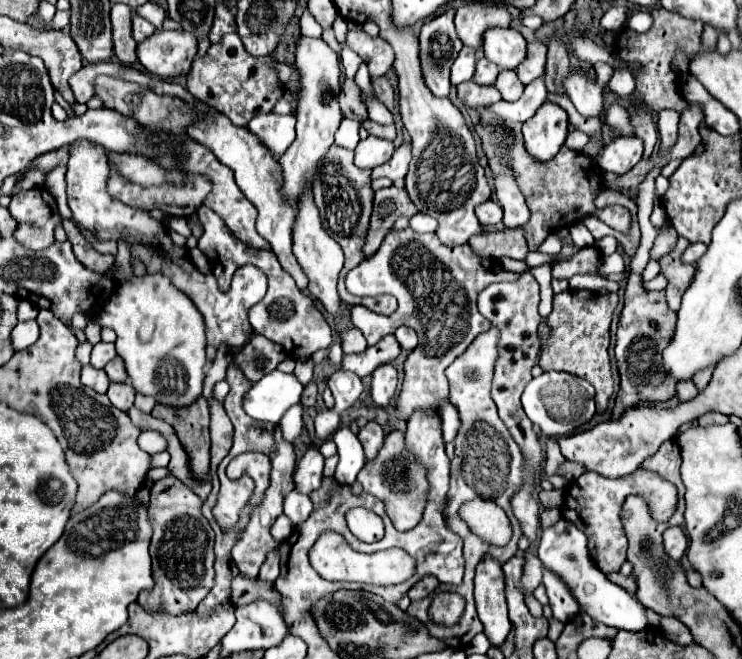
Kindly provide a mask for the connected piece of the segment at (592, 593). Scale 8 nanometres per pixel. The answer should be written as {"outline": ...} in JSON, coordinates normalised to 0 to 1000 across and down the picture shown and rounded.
{"outline":[[[755,786],[749,795],[730,804],[725,847],[739,865],[757,874],[757,880],[768,889],[774,907],[779,910],[782,926],[795,932],[801,941],[806,941],[817,950],[825,950],[833,956],[849,956],[849,959],[871,956],[873,950],[879,950],[871,938],[871,923],[857,910],[857,904],[844,898],[841,892],[825,886],[806,865],[806,859],[801,859],[790,825],[792,825],[792,819],[790,819],[787,807],[782,807],[771,792],[763,792],[760,786]]]}

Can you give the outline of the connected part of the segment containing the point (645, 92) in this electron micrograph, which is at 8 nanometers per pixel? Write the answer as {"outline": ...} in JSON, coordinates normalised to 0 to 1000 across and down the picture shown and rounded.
{"outline":[[[884,12],[879,15],[879,42],[871,52],[852,52],[849,46],[841,49],[838,67],[830,70],[833,85],[841,94],[860,94],[865,100],[865,109],[854,112],[857,118],[857,137],[849,146],[852,152],[868,155],[881,170],[889,170],[895,164],[906,164],[911,170],[919,170],[925,164],[925,152],[914,143],[914,127],[911,127],[911,109],[906,109],[903,94],[908,88],[911,73],[922,73],[925,79],[941,79],[943,76],[943,52],[946,52],[946,33],[935,33],[927,27],[919,27],[916,21],[903,21],[900,15]]]}

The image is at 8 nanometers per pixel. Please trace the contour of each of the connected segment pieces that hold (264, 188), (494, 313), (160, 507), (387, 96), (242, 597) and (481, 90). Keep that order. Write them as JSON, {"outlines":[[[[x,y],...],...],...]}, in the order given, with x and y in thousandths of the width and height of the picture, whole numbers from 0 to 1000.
{"outlines":[[[[283,167],[283,173],[278,173],[278,185],[267,185],[267,188],[256,191],[253,206],[259,212],[270,215],[272,222],[280,222],[299,249],[305,249],[315,258],[321,285],[329,291],[329,297],[348,319],[348,334],[345,334],[348,355],[364,370],[364,376],[375,388],[380,407],[399,425],[399,434],[404,440],[412,440],[415,422],[394,385],[394,343],[396,343],[399,328],[396,328],[396,319],[380,307],[377,255],[375,255],[375,246],[369,243],[369,237],[364,234],[364,228],[358,228],[358,222],[353,222],[353,212],[348,212],[345,203],[340,203],[334,194],[315,191],[305,176],[294,173],[291,167]]],[[[706,410],[701,422],[693,428],[660,431],[655,440],[650,440],[650,446],[644,446],[644,470],[674,501],[671,546],[666,555],[666,577],[663,577],[663,607],[671,616],[671,628],[677,640],[682,643],[693,671],[701,677],[706,689],[706,713],[714,716],[717,722],[722,722],[730,713],[733,683],[717,649],[717,640],[709,634],[704,622],[701,601],[709,583],[717,577],[714,561],[725,552],[725,540],[728,540],[728,516],[722,498],[730,489],[730,480],[725,476],[725,461],[728,461],[725,428],[714,416],[714,410]]],[[[224,722],[208,734],[199,780],[208,798],[202,844],[210,886],[208,895],[186,904],[186,917],[194,926],[210,929],[210,923],[218,923],[235,935],[264,926],[267,914],[288,889],[288,804],[272,783],[270,768],[272,759],[235,722]]],[[[523,115],[501,118],[501,149],[515,155],[526,170],[531,167],[531,161],[534,161],[534,140],[531,140]]],[[[321,871],[318,880],[315,880],[315,889],[313,889],[313,904],[310,904],[313,917],[326,920],[326,917],[337,917],[345,907],[361,907],[364,914],[372,914],[377,920],[377,926],[380,926],[377,901],[369,895],[369,889],[350,886],[348,880],[332,880],[332,877],[326,877]]],[[[636,121],[617,127],[617,146],[633,164],[660,161],[660,158],[668,158],[677,152],[677,143],[671,143],[668,131],[647,131]]]]}

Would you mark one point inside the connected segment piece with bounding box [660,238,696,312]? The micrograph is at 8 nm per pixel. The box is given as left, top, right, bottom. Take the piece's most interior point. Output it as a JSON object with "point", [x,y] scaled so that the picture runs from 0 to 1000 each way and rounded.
{"point":[915,416]}

